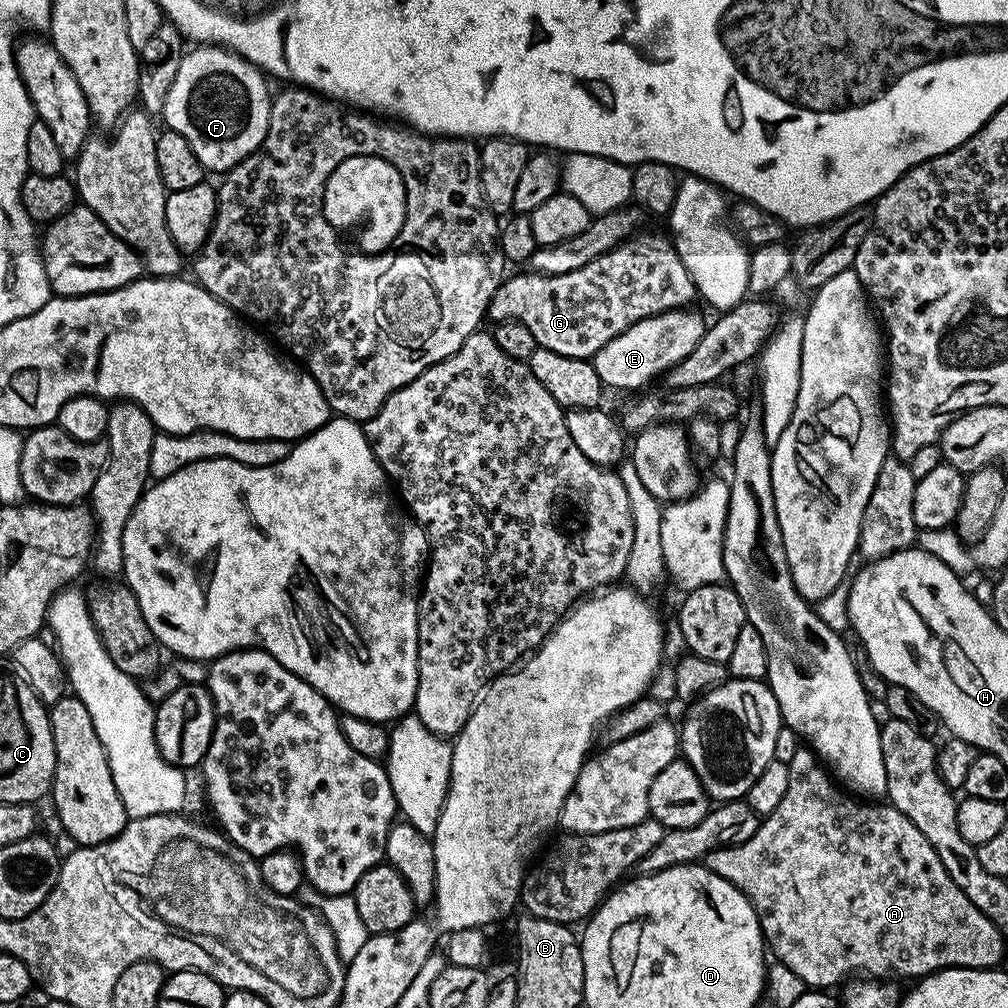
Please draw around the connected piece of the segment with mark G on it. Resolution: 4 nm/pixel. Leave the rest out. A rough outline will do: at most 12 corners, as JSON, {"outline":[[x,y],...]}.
{"outline":[[637,231],[570,274],[520,270],[488,303],[591,360],[698,293],[676,245]]}

